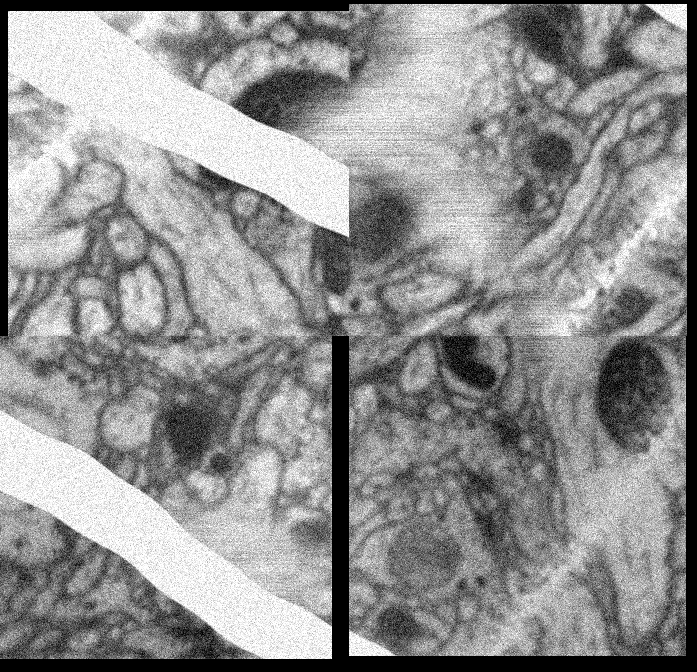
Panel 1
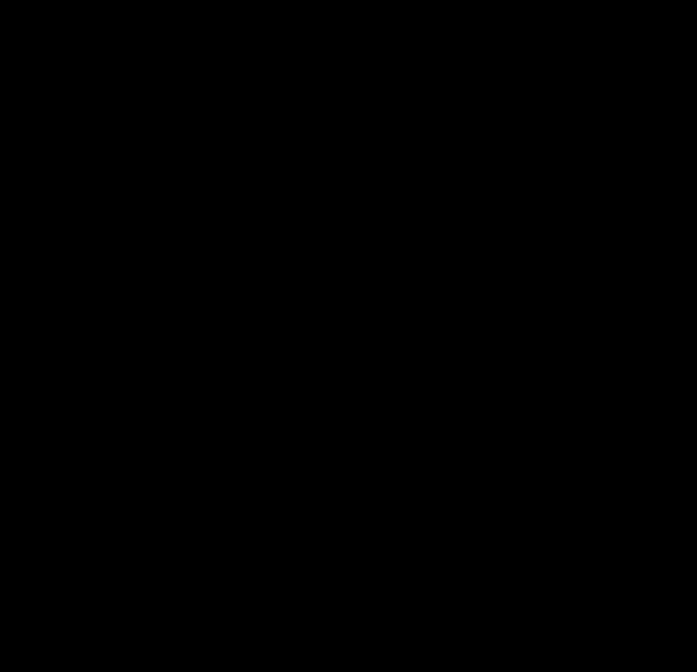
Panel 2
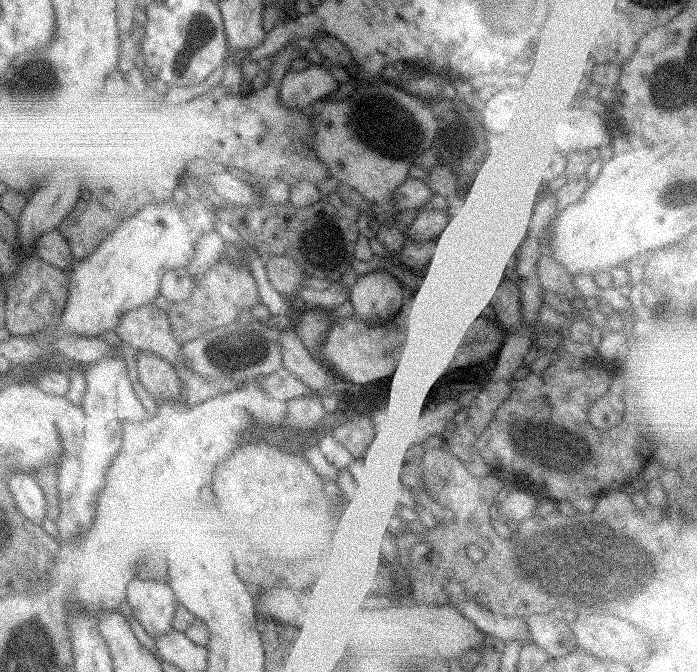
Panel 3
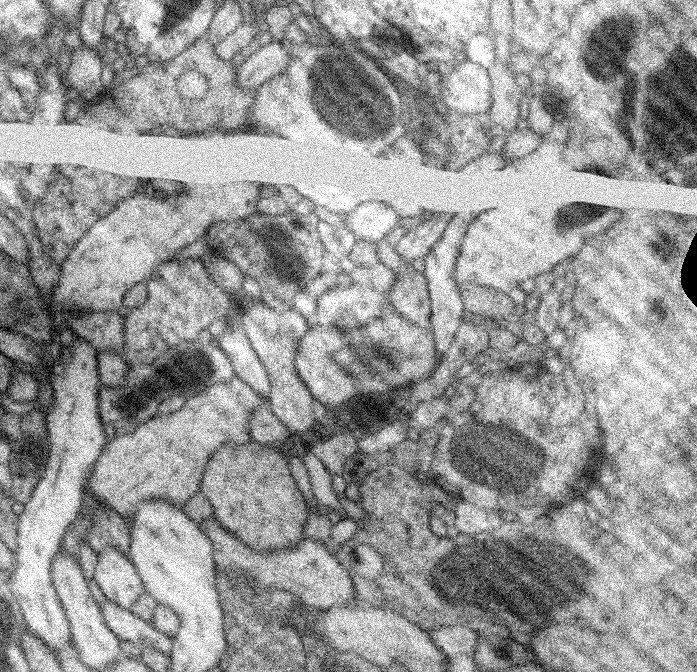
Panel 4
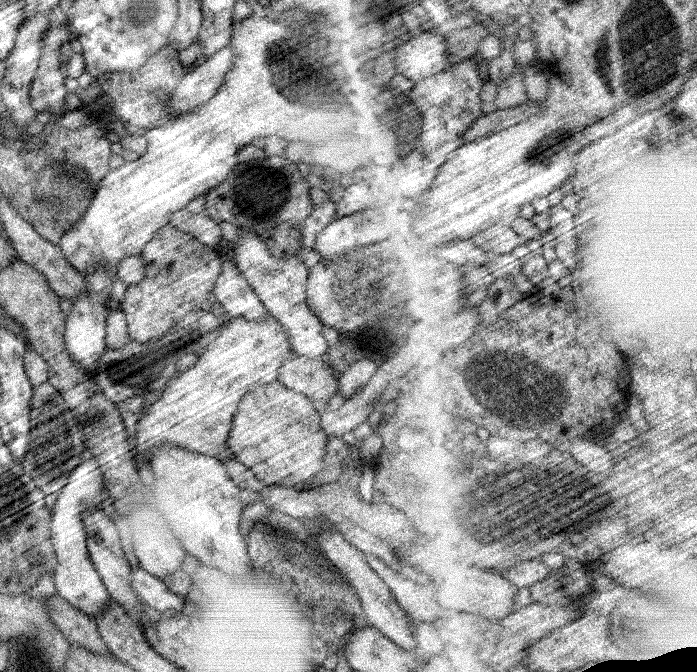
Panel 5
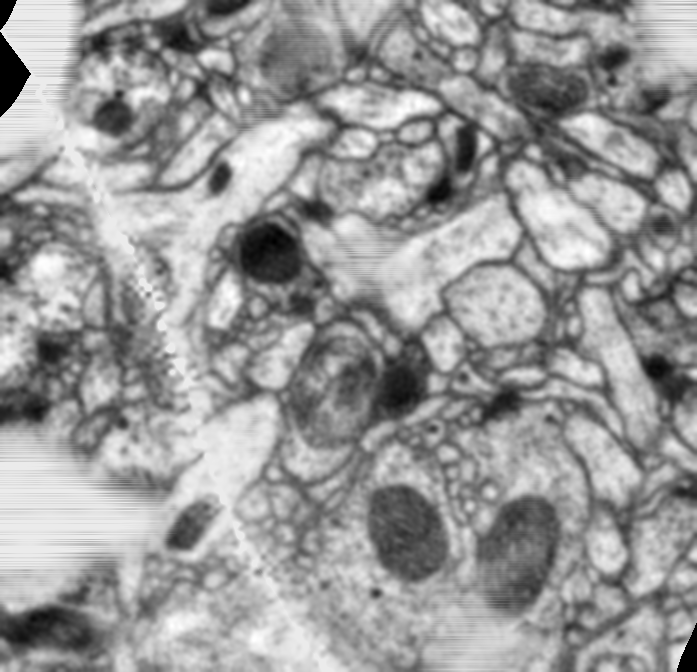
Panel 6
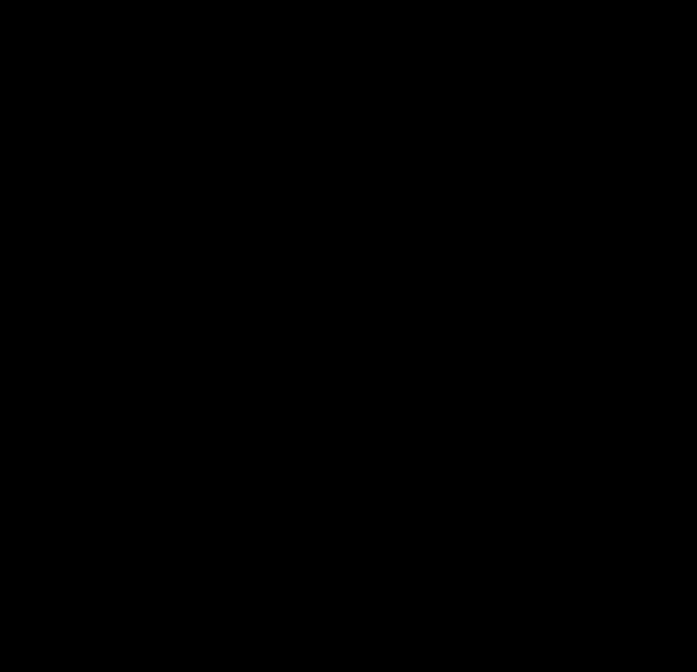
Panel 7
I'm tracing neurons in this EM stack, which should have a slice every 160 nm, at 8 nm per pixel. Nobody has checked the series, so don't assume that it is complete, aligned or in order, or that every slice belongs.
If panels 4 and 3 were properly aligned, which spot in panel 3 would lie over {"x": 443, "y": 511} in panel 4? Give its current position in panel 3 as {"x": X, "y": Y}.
{"x": 492, "y": 500}

